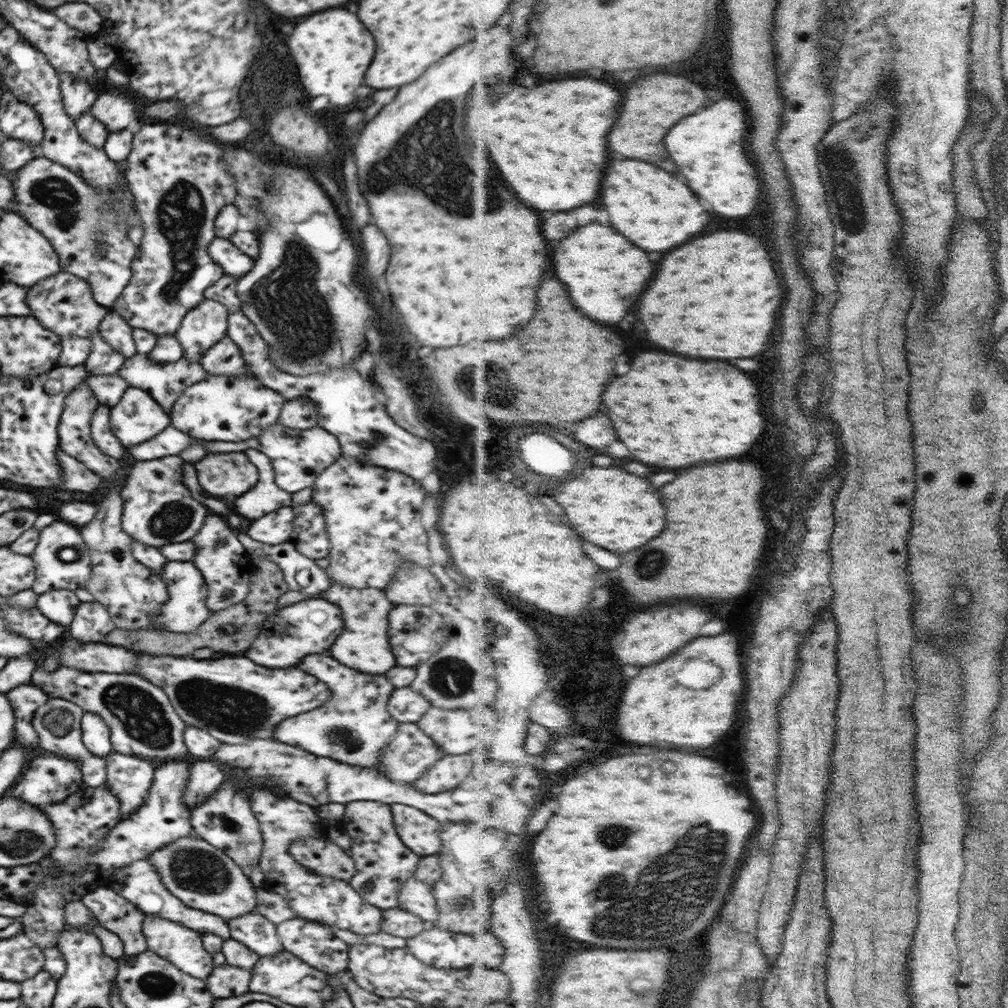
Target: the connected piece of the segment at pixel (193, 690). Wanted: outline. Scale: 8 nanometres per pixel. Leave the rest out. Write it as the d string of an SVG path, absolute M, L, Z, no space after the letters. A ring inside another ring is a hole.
M241 655L219 660L142 656L136 674L166 693L184 723L209 732L222 743L233 745L257 738L274 739L273 732L278 723L324 707L331 702L333 693L324 682L296 666L270 669Z

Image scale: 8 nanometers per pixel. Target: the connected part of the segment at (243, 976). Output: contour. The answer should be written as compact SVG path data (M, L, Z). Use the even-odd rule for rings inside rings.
M224 964L224 966L214 968L214 972L206 978L206 986L212 992L212 996L222 996L222 998L238 996L248 990L250 972L251 970L246 972L239 966L234 968L234 966Z

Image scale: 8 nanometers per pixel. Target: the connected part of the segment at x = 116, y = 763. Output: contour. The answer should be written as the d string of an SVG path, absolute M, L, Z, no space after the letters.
M122 753L108 755L106 788L120 799L121 820L143 805L154 780L155 768L147 759Z

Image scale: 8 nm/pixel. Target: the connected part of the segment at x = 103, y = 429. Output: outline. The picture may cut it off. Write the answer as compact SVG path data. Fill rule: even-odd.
M100 405L91 416L91 435L96 446L106 452L108 456L120 458L126 448L120 444L117 436L110 430L109 421L110 407Z

